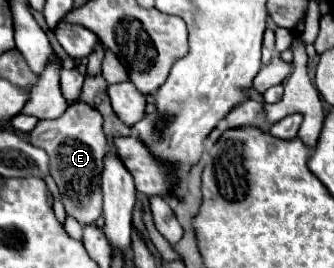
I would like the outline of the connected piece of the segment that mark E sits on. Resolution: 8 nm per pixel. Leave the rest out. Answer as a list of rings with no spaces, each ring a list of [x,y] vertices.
[[[77,102],[57,120],[39,120],[29,134],[29,142],[47,152],[51,176],[59,188],[67,216],[73,216],[81,224],[93,224],[101,216],[101,172],[109,146],[103,134],[103,116],[95,108]]]

